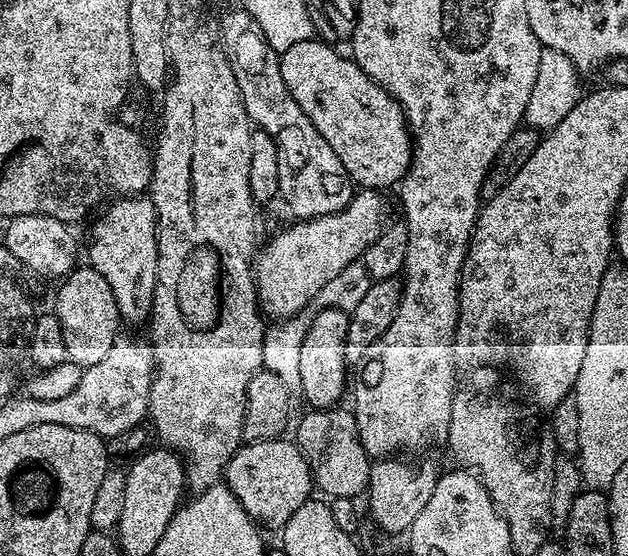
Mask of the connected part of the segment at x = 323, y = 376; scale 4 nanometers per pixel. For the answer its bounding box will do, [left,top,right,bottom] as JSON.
[299,306,350,410]

